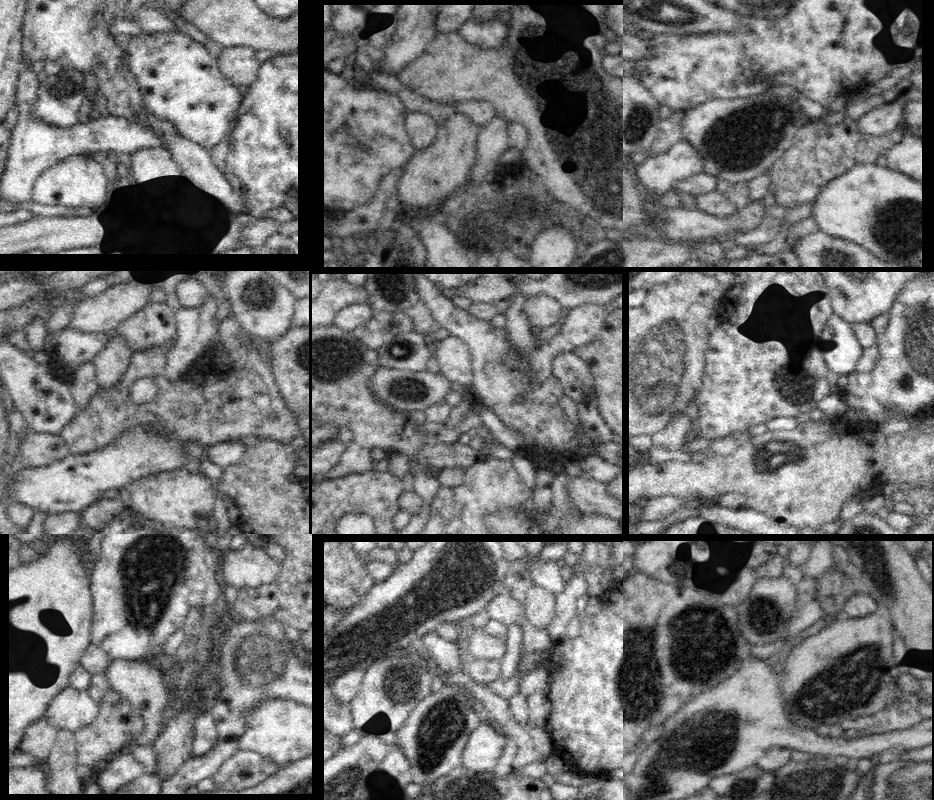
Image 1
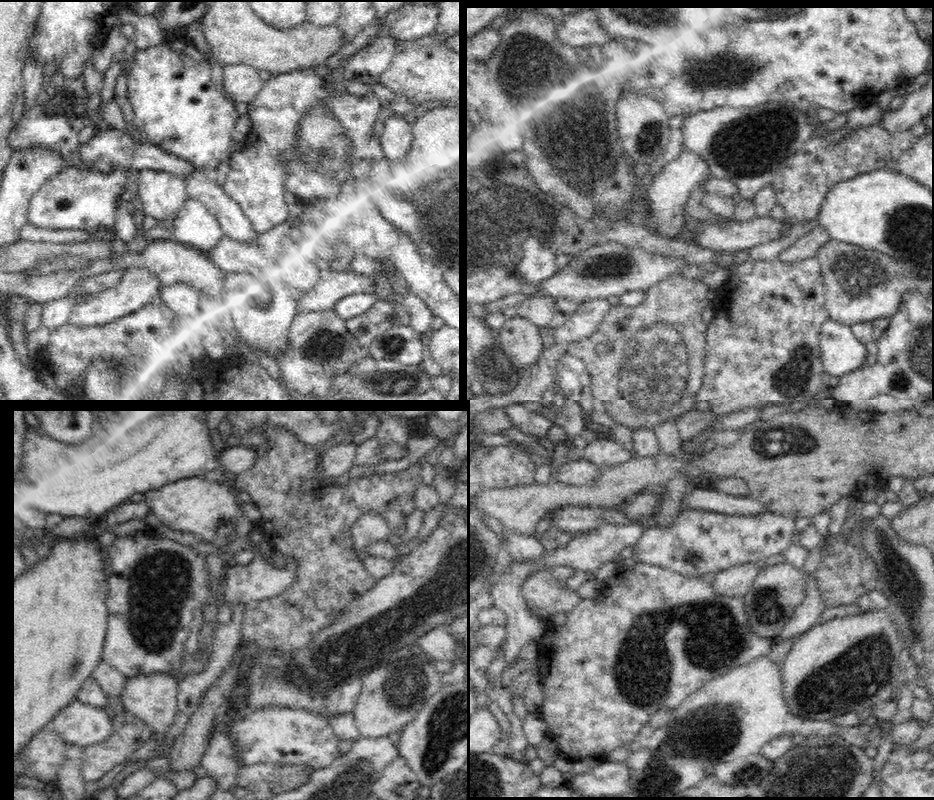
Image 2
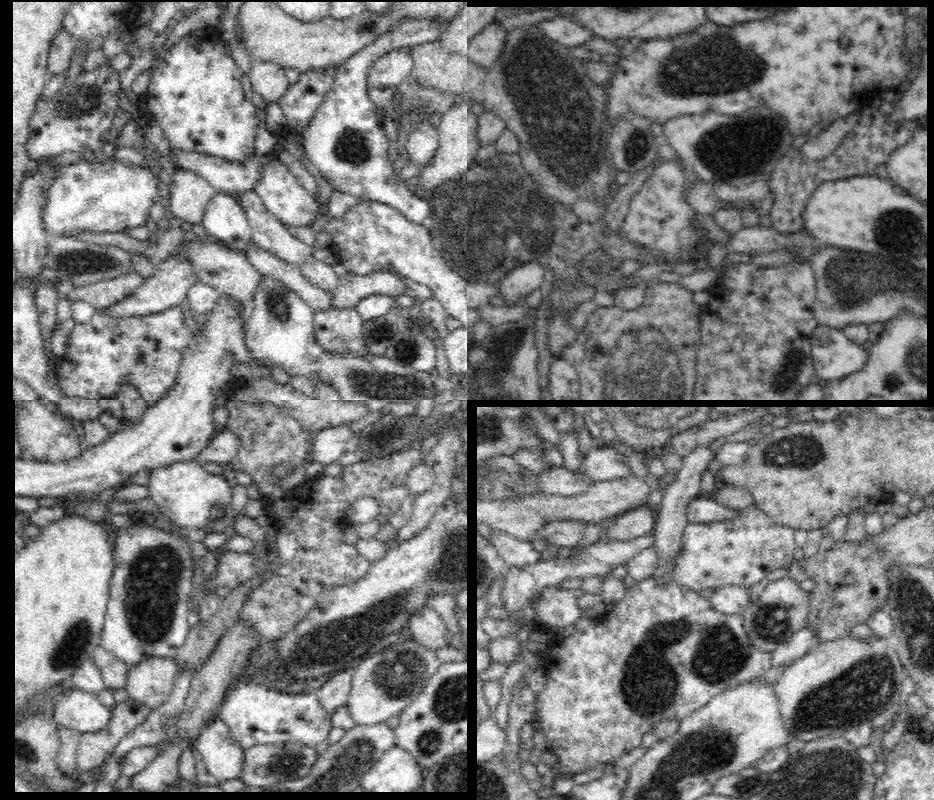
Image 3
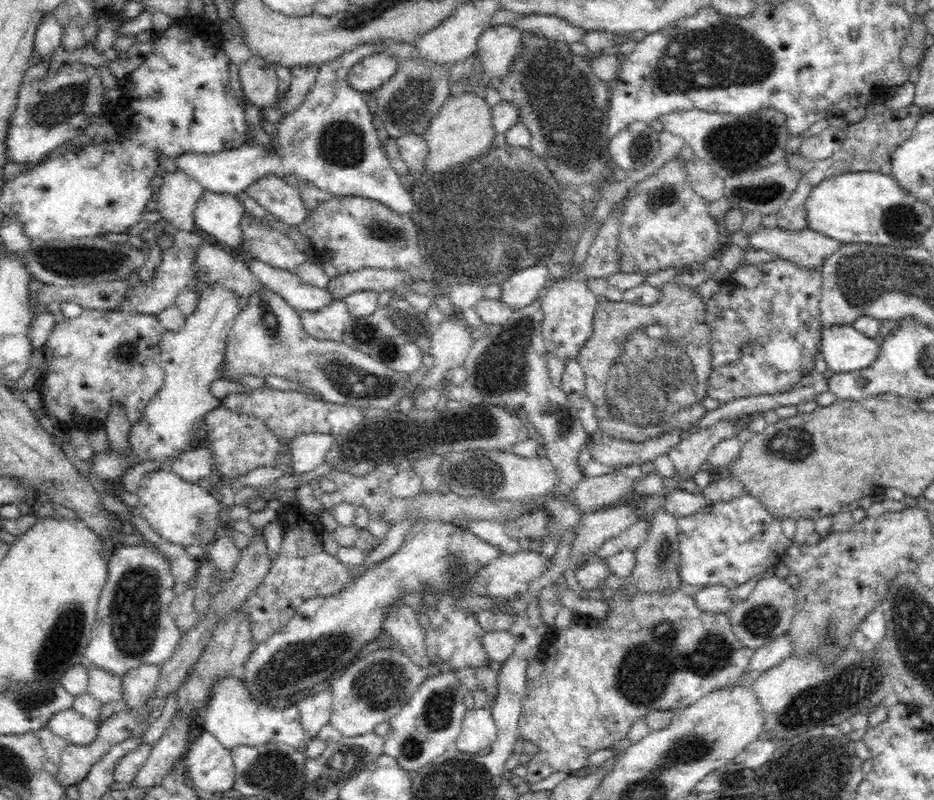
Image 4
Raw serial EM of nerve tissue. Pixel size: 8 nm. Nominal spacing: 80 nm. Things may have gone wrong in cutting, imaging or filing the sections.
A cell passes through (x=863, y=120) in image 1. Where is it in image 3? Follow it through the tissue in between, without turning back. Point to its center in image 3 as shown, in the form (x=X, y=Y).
(x=921, y=99)

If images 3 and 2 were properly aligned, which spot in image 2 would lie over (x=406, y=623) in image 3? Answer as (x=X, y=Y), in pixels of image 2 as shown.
(x=409, y=638)

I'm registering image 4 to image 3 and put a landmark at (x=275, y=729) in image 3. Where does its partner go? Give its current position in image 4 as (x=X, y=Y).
(x=261, y=737)

